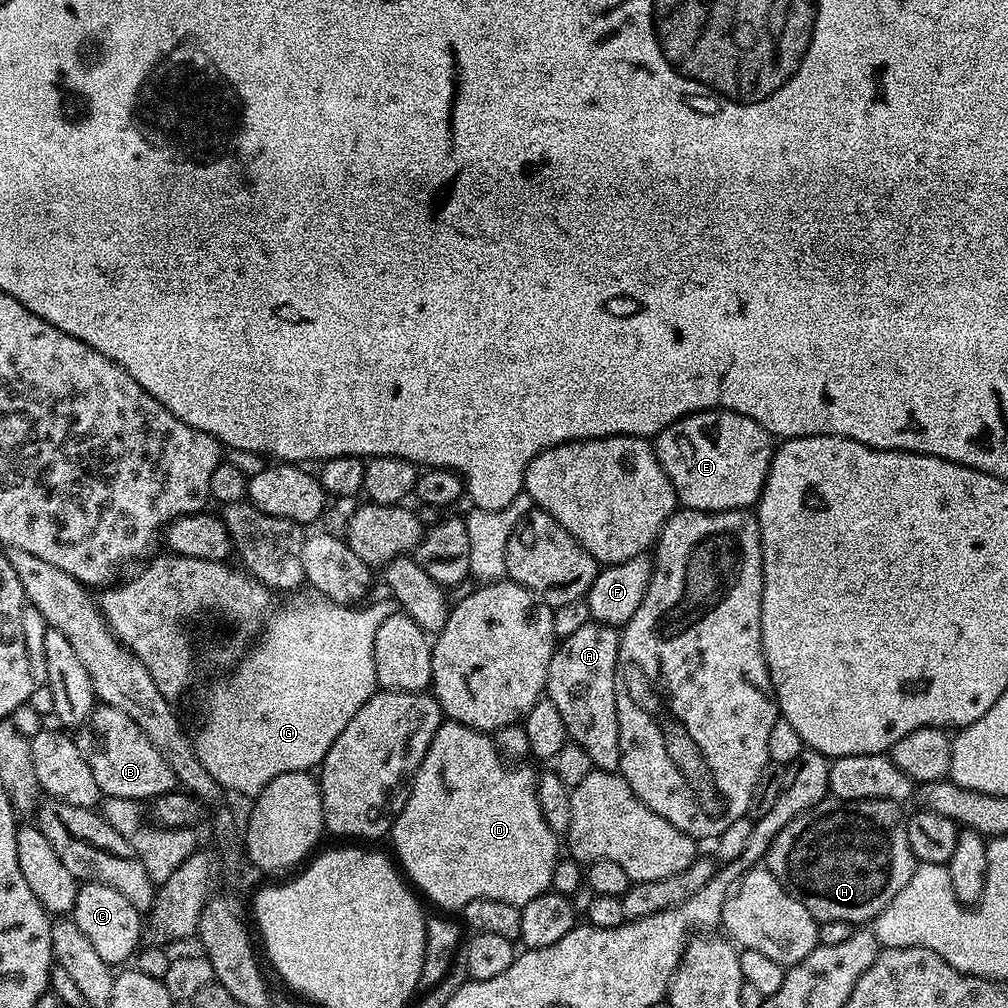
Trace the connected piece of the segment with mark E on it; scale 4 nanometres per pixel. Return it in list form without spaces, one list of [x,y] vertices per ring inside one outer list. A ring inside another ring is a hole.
[[[709,410],[692,412],[666,426],[666,430],[654,437],[654,447],[658,462],[662,470],[666,470],[666,478],[670,478],[676,491],[676,499],[683,507],[703,512],[725,512],[735,508],[748,510],[759,501],[770,470],[774,437],[758,422],[742,414]]]

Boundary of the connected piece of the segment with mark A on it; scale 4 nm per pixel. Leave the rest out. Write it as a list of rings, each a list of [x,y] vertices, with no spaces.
[[[589,622],[557,643],[550,658],[547,699],[558,706],[571,743],[590,754],[593,769],[616,772],[620,766],[618,706],[616,705],[616,663],[620,632],[608,624]]]

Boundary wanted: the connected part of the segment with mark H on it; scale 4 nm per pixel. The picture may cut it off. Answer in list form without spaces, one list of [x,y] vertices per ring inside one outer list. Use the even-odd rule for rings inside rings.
[[[829,798],[806,810],[786,830],[774,838],[766,857],[766,867],[770,874],[788,893],[820,924],[826,922],[846,922],[853,926],[864,926],[875,920],[890,898],[910,882],[912,872],[917,868],[916,855],[910,850],[908,826],[905,813],[900,813],[901,805],[893,800],[837,800]]]

